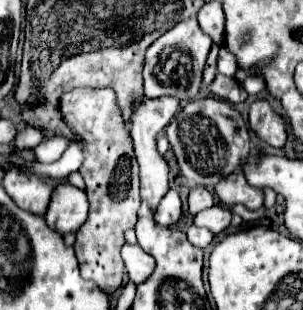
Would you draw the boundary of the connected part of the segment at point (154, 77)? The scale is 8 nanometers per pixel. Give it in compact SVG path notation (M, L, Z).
M190 18L176 24L172 30L162 34L148 50L144 58L144 94L148 98L158 98L162 94L170 94L174 98L192 100L202 86L202 70L206 64L206 56L210 52L212 40L202 34L198 20Z

